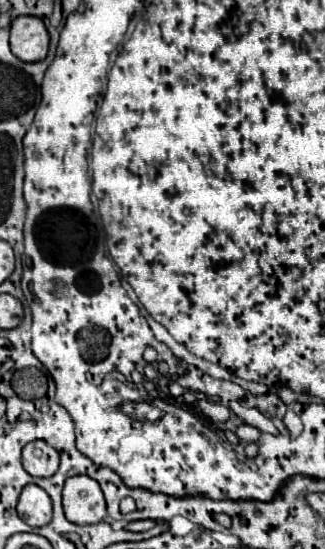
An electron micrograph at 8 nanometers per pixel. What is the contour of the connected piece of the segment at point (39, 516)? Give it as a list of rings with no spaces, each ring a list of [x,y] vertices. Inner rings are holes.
[[[27,485],[17,503],[19,517],[31,527],[43,527],[51,521],[51,497],[37,485]]]

